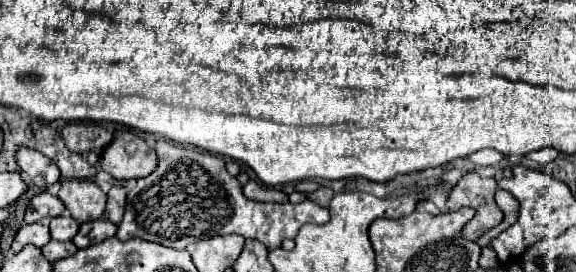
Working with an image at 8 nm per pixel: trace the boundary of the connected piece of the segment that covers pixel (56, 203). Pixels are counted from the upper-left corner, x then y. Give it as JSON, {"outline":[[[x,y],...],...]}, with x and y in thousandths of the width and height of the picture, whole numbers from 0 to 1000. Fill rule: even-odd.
{"outline":[[[75,699],[54,728],[54,743],[43,772],[43,824],[57,824],[57,816],[82,824],[89,801],[106,794],[106,787],[113,787],[109,743],[99,721]]]}

